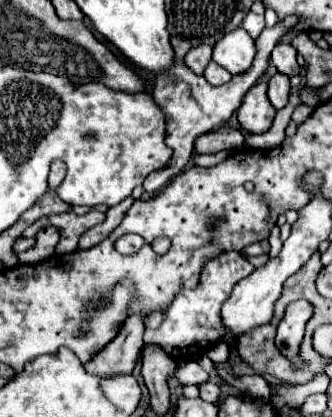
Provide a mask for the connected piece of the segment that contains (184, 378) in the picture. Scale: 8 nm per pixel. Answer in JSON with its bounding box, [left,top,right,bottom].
[175,360,209,385]

